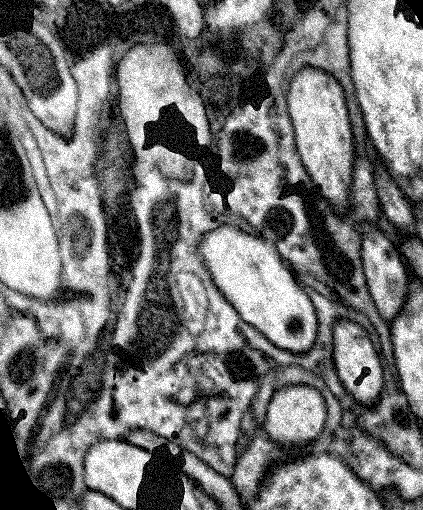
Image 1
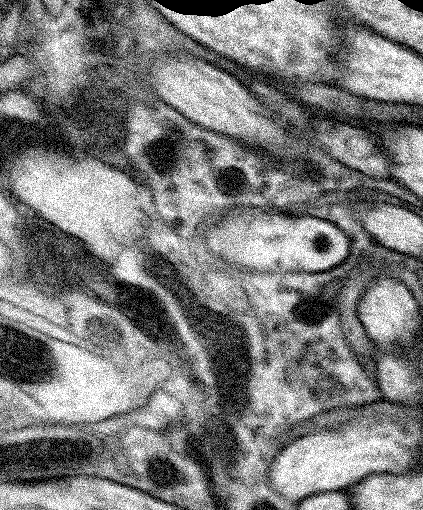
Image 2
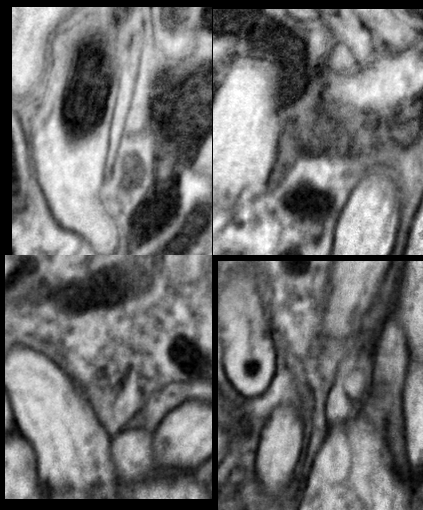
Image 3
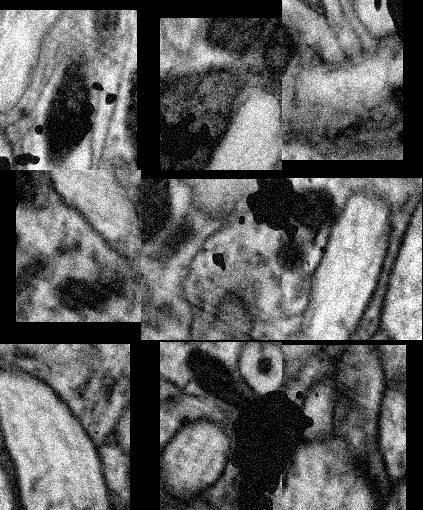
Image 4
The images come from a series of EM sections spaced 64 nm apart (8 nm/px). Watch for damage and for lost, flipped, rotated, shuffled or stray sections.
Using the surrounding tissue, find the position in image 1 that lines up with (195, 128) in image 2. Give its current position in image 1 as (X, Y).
(291, 155)

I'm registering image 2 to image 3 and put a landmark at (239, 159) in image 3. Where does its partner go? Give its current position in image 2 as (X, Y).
(115, 208)

